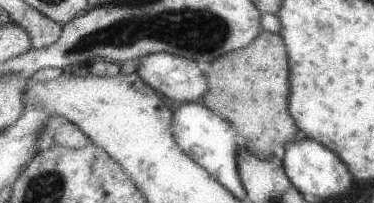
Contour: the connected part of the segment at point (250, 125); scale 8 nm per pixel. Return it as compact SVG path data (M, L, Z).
M264 30L248 47L230 51L203 68L210 91L201 101L231 123L239 146L266 158L274 155L274 149L280 145L285 147L286 143L301 137L298 124L288 109L292 83L288 49L282 35Z

